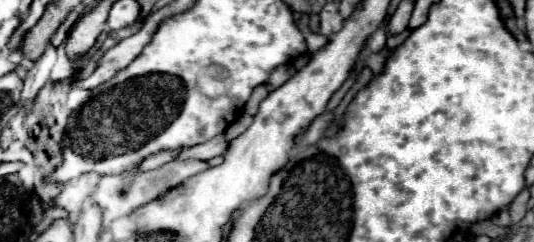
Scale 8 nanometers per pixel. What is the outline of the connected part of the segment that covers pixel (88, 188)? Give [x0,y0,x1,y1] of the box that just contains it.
[53,176,95,214]

